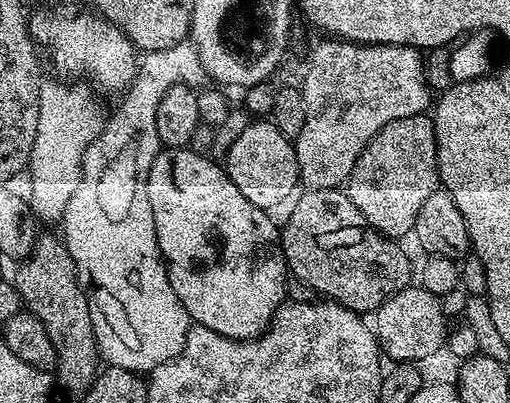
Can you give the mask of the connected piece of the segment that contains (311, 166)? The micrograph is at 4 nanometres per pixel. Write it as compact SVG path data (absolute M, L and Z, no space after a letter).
M329 37L324 41L326 43L321 43L314 49L313 60L309 63L309 72L305 75L305 83L302 82L300 84L303 101L305 102L305 124L303 125L303 133L299 133L299 137L295 141L295 146L297 149L299 179L309 189L333 189L338 185L344 184L351 172L353 172L353 167L357 164L357 159L363 153L363 149L371 141L371 137L375 137L375 133L379 133L379 129L383 129L383 125L387 125L396 119L428 112L431 107L431 99L429 103L431 88L425 79L426 60L418 48L394 47L392 43L370 43L368 45L362 45L360 43L342 41L336 37Z

